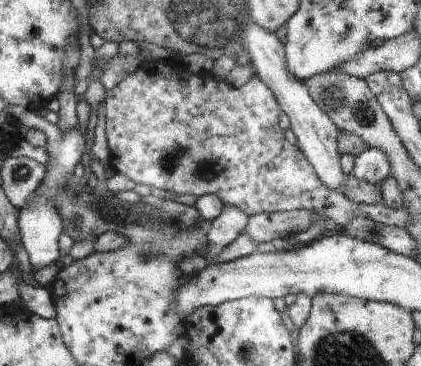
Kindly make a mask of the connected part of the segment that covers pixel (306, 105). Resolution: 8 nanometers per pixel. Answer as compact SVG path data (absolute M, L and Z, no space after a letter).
M254 22L245 25L240 38L243 50L249 54L255 74L270 89L270 92L273 92L281 111L289 118L289 128L292 129L298 140L297 146L305 153L322 182L331 189L341 190L346 174L342 170L341 154L337 149L337 138L340 130L312 100L303 81L290 72L285 55L285 46L274 33L266 32Z

